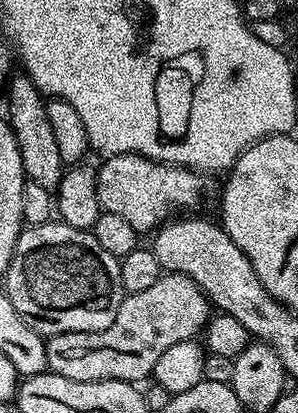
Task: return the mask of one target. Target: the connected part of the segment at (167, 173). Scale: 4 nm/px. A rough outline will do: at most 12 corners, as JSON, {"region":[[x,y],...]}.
{"region":[[138,153],[105,157],[101,208],[138,235],[200,203],[206,178]]}

